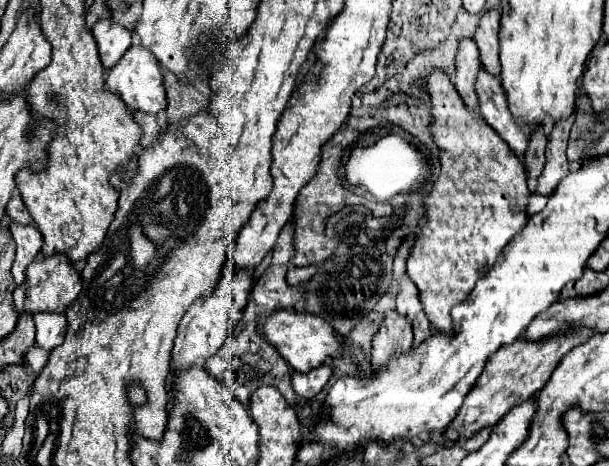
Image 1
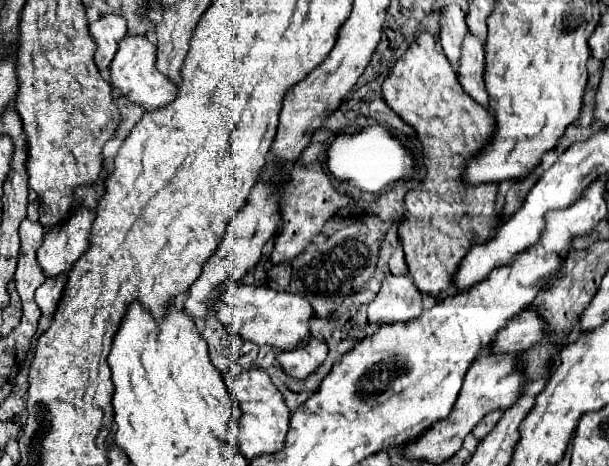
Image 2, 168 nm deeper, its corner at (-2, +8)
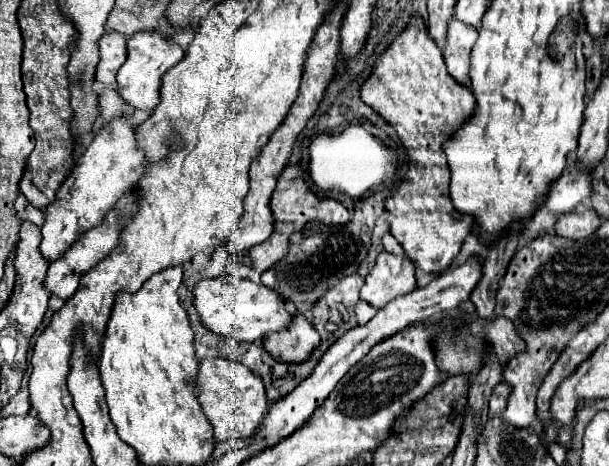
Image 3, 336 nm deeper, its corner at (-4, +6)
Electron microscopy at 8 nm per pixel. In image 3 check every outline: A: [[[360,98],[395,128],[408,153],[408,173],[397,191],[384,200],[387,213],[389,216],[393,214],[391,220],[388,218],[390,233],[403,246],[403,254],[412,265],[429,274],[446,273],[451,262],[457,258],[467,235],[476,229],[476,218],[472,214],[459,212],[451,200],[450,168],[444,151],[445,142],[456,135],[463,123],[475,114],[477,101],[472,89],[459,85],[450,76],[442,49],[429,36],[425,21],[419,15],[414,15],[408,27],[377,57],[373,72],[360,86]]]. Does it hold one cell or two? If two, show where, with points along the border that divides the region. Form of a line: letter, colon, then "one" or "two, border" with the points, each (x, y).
A: one

